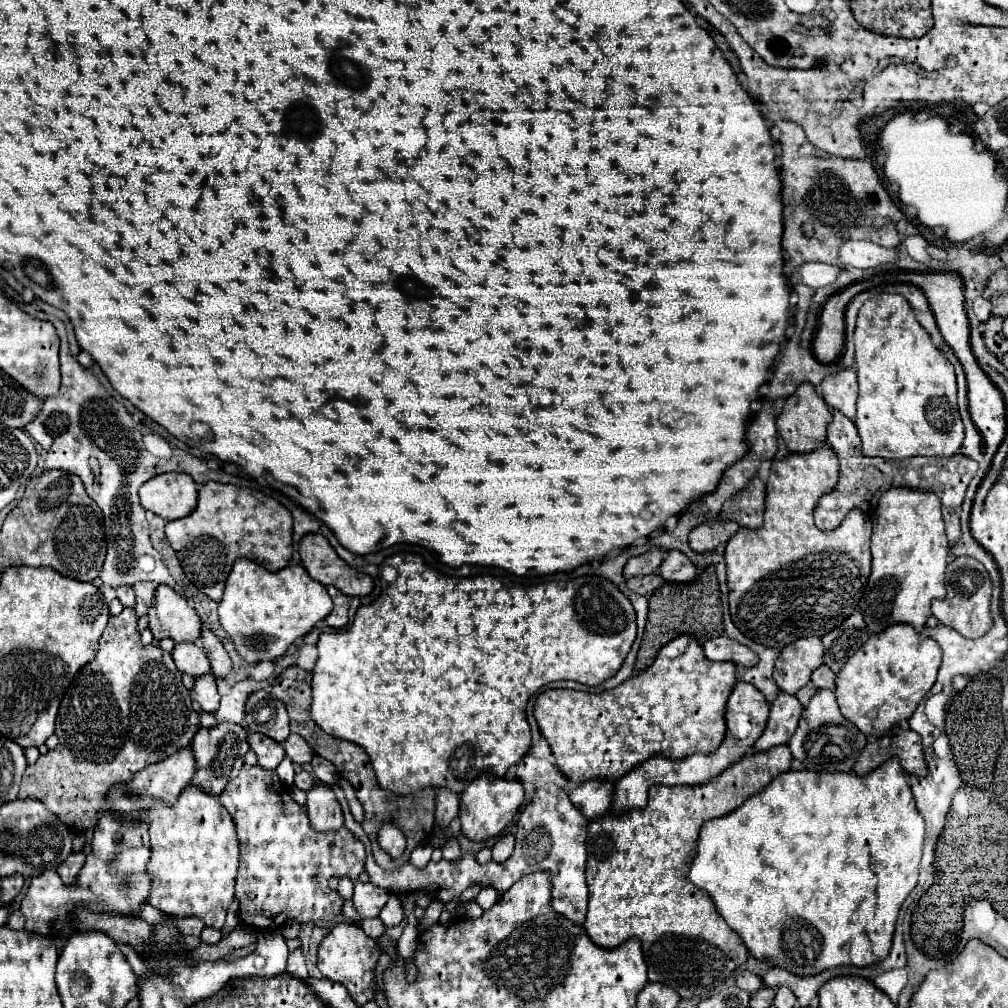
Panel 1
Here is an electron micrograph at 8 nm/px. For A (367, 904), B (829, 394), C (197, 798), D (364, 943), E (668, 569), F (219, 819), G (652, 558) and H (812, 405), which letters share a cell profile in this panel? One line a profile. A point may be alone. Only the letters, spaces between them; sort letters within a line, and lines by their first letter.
A
B
C F
D
E
G
H

